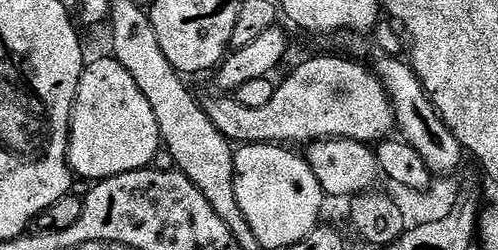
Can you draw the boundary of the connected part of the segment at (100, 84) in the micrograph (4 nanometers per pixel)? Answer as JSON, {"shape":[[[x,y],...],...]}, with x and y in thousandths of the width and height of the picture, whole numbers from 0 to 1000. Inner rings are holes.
{"shape":[[[225,224],[181,240],[159,316],[139,508],[139,668],[149,696],[193,732],[231,700],[297,676],[313,648],[323,592],[311,444],[303,444],[303,412],[295,412],[295,380],[279,364],[271,316],[263,316]]]}

